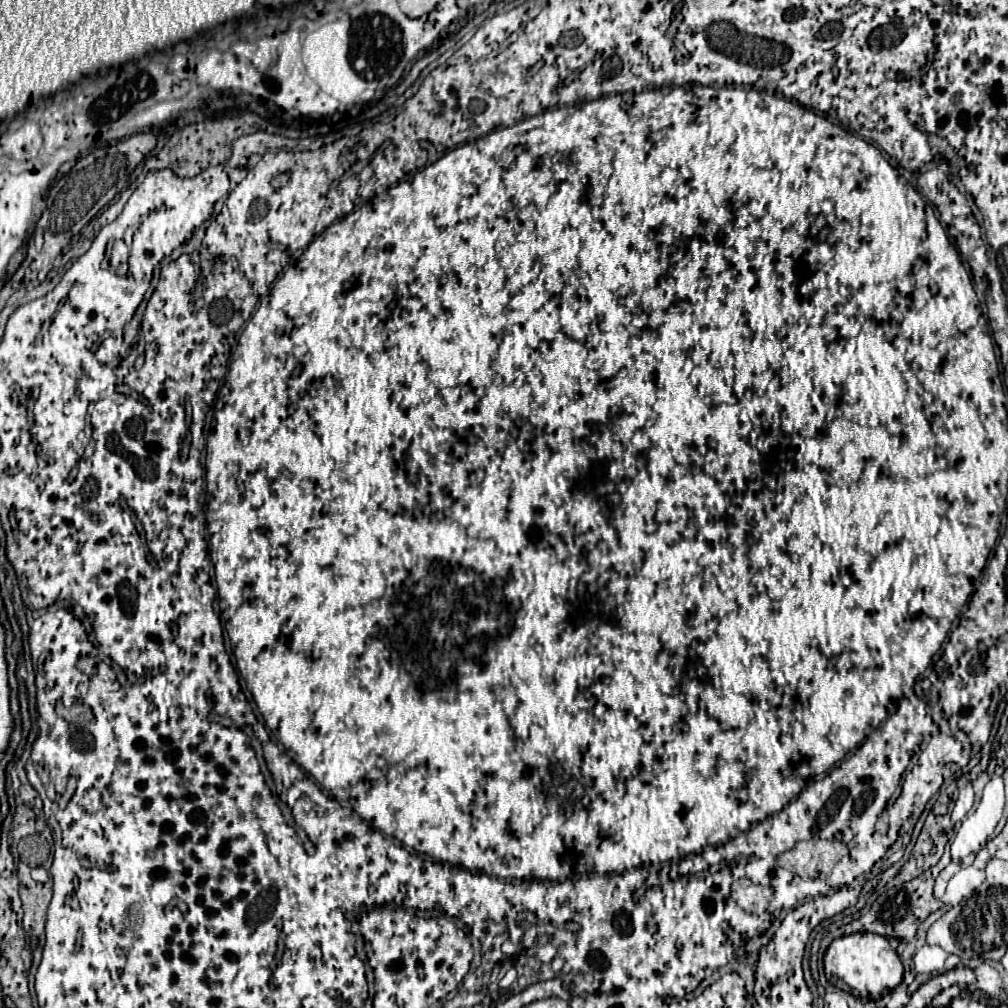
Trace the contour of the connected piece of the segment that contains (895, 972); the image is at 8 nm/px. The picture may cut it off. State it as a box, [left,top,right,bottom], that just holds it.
[823,934,903,998]

